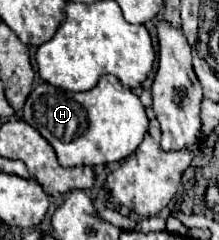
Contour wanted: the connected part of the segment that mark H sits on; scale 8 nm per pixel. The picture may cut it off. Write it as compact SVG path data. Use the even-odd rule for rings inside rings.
M103 75L99 83L85 93L71 93L41 83L27 97L23 121L35 127L53 145L63 167L117 163L135 153L149 129L149 119L139 97L113 75Z

